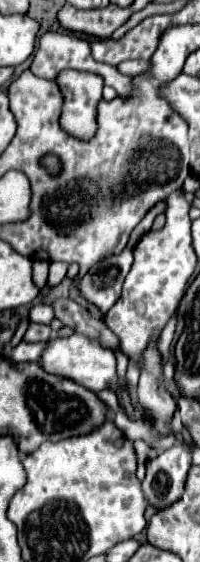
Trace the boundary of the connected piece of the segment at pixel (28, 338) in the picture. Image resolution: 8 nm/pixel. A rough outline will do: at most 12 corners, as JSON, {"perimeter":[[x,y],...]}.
{"perimeter":[[31,322],[25,342],[42,342],[50,338],[49,325]]}

